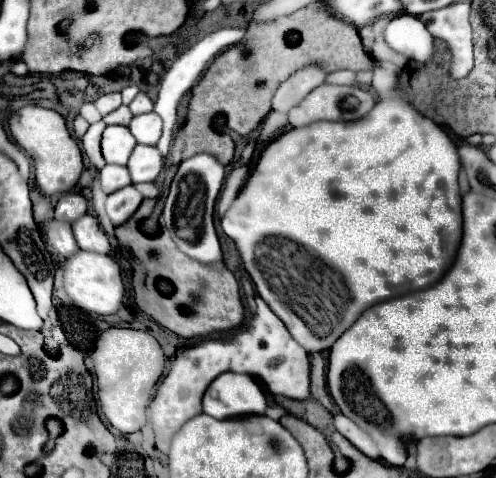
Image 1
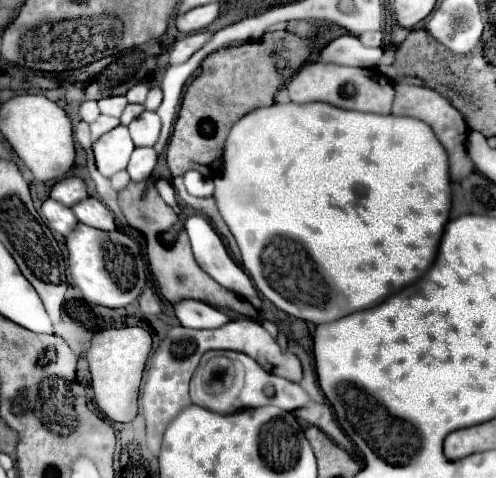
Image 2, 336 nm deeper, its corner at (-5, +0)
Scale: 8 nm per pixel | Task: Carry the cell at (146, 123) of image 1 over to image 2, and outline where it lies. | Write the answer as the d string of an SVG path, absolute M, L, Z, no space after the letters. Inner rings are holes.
M145 110L141 116L137 116L129 124L129 132L131 132L135 146L153 146L159 138L159 132L161 132L159 116L155 112Z

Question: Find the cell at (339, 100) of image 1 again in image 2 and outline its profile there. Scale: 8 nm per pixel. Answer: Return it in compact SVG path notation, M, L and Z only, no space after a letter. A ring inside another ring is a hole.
M311 62L305 64L289 82L287 82L289 98L295 104L307 104L307 102L327 102L331 106L343 108L343 110L359 110L359 112L377 112L377 114L389 114L395 90L387 76L381 76L377 70L367 68L349 68L349 66L337 66L337 64L319 64Z

